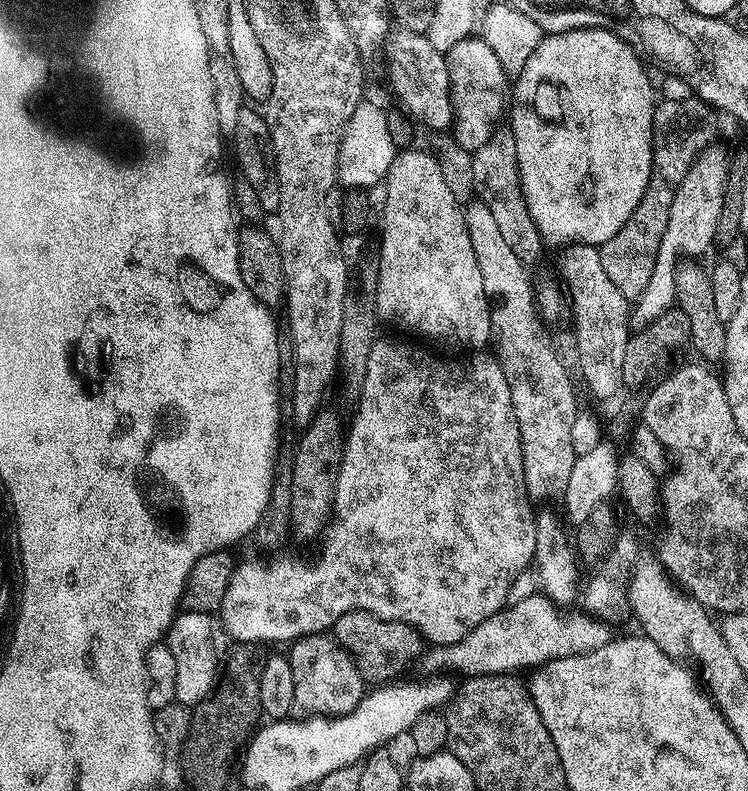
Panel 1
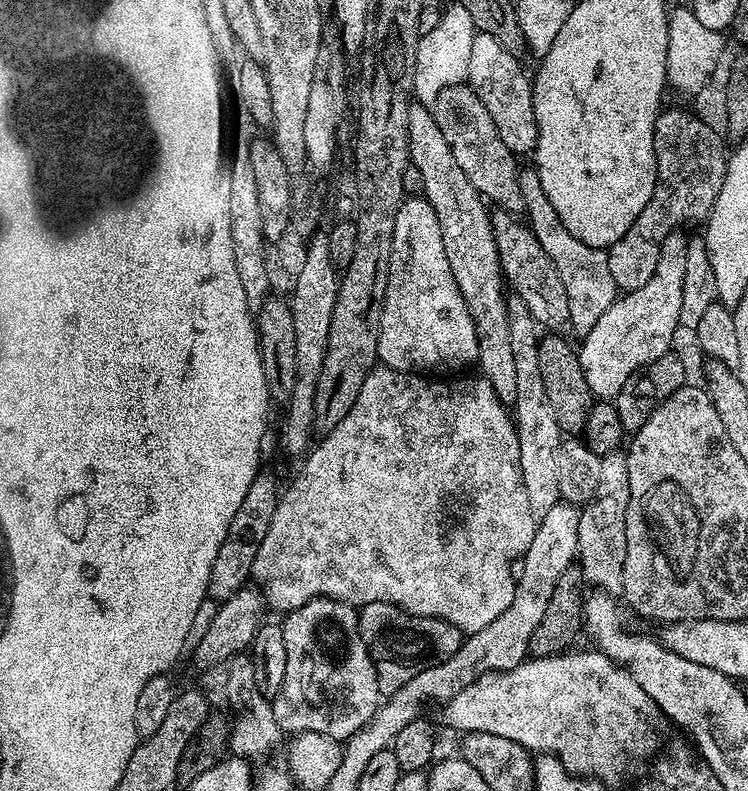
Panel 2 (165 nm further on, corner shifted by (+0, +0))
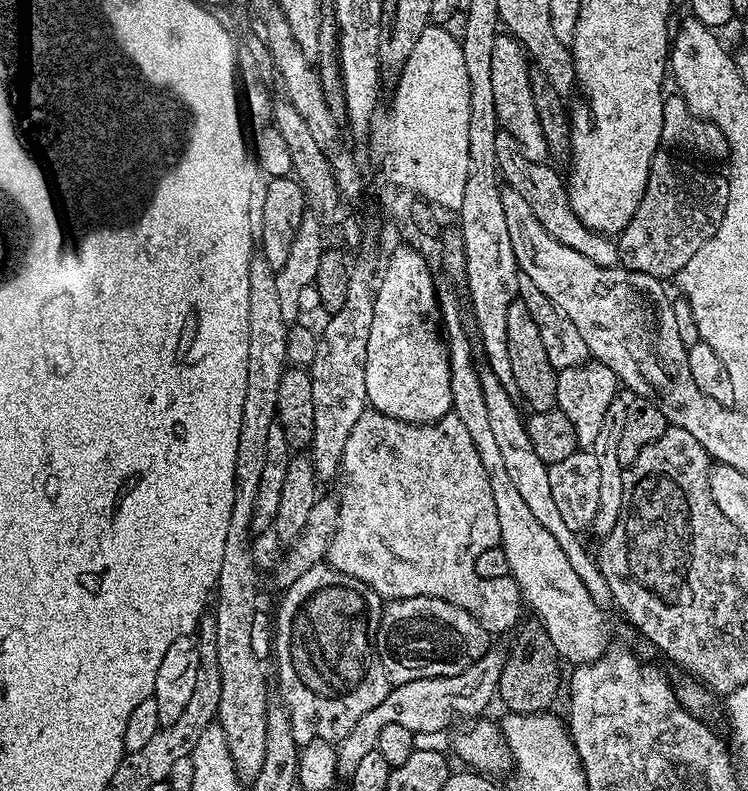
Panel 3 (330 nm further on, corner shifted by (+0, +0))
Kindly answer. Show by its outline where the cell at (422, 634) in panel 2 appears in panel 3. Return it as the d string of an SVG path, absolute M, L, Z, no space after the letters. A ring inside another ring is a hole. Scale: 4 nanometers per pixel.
M415 596L401 600L387 601L380 610L380 625L376 627L376 652L380 661L388 671L393 685L414 682L422 678L435 676L453 676L466 670L474 662L483 658L490 647L489 633L462 606L454 606L454 602L446 602L433 596Z

